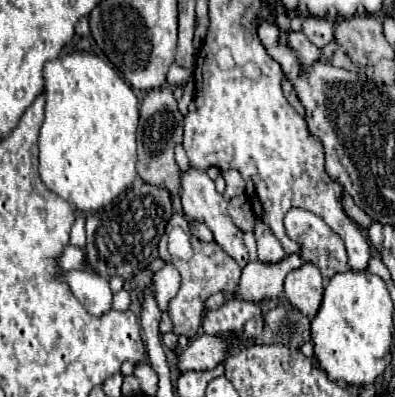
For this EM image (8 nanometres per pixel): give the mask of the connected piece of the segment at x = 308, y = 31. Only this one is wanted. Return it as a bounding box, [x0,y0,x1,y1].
[302,16,332,46]

